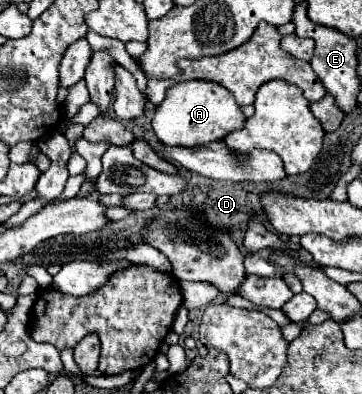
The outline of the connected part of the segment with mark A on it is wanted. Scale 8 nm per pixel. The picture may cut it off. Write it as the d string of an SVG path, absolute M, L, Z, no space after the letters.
M182 81L166 91L164 101L156 107L152 129L158 139L172 147L198 147L224 139L228 133L244 127L244 113L236 105L232 93L214 81Z

